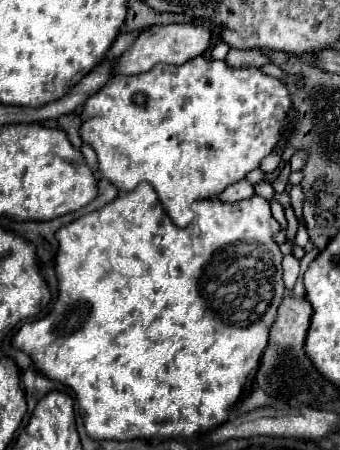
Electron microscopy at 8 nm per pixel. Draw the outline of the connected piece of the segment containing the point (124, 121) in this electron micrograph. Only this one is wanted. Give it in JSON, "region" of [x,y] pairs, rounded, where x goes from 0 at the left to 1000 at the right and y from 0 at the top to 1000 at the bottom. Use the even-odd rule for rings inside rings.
{"region":[[[585,124],[585,129],[568,129],[562,138],[515,151],[515,147],[456,147],[450,156],[438,160],[421,160],[421,164],[397,164],[397,169],[338,169],[303,200],[291,200],[285,209],[262,213],[262,222],[250,227],[244,236],[244,249],[238,249],[238,267],[244,267],[244,280],[238,280],[238,307],[244,316],[256,316],[279,342],[285,342],[285,360],[291,360],[291,382],[303,396],[315,396],[321,404],[332,404],[350,422],[397,422],[415,404],[438,404],[485,471],[503,480],[503,489],[544,507],[562,484],[568,484],[568,471],[562,471],[562,453],[585,440],[632,440],[644,436],[668,413],[715,400],[738,378],[762,373],[774,351],[791,347],[815,320],[838,307],[838,289],[850,289],[856,271],[850,271],[850,244],[856,244],[856,218],[850,218],[850,200],[844,191],[803,173],[803,169],[785,169],[774,164],[768,156],[750,156],[750,151],[679,151],[668,147],[668,138],[650,138],[650,133],[626,133],[626,129],[603,129],[603,124]]]}

